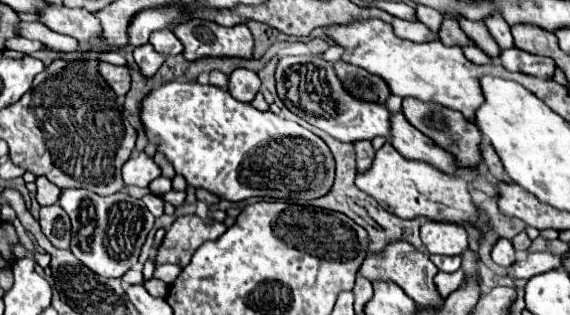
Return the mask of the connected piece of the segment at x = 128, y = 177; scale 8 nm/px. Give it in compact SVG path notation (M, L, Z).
M145 153L131 155L129 161L123 165L123 181L125 181L125 185L147 187L159 175L161 175L161 171L153 163L153 157L147 157Z

